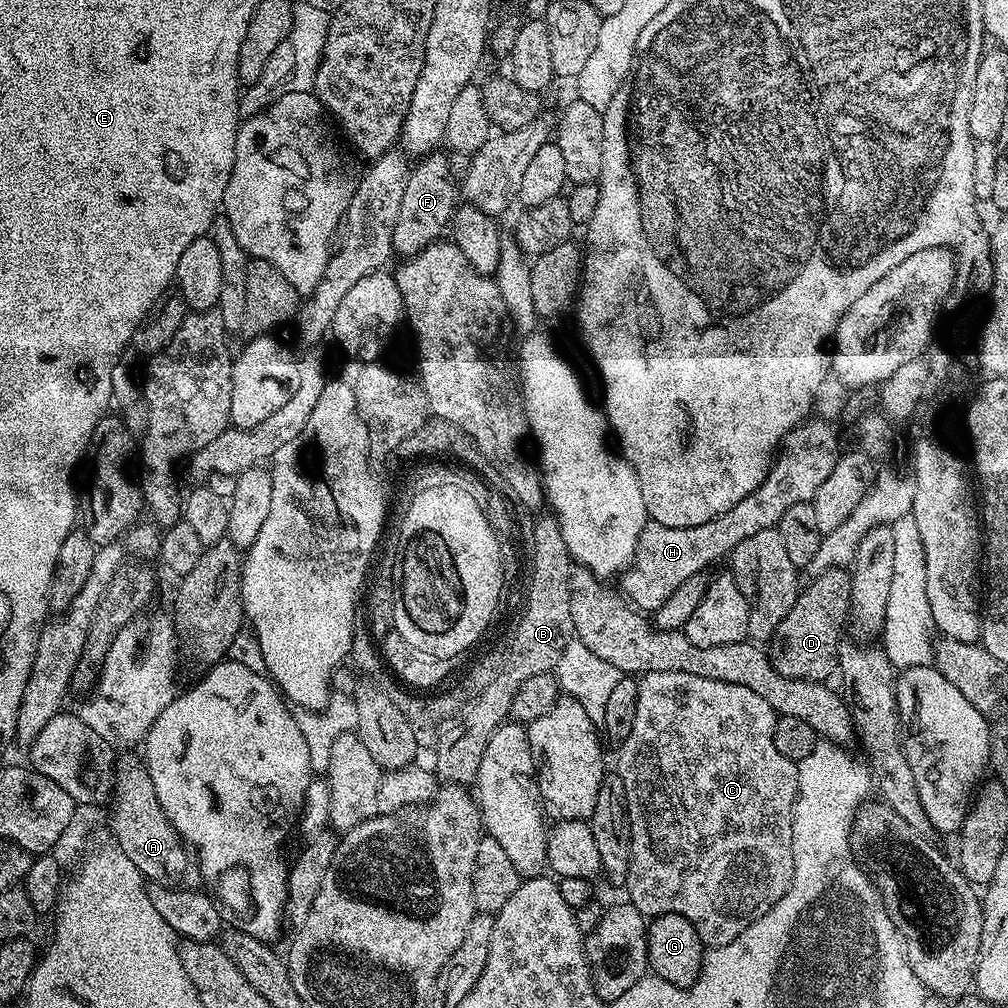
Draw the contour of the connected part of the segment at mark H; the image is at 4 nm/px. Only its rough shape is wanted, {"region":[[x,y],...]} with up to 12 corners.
{"region":[[828,420],[779,441],[766,478],[698,526],[649,519],[623,595],[653,614],[682,582],[811,502],[842,455]]}

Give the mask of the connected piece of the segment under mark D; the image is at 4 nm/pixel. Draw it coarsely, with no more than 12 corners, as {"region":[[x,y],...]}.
{"region":[[848,568],[807,581],[770,641],[786,678],[837,671]]}

